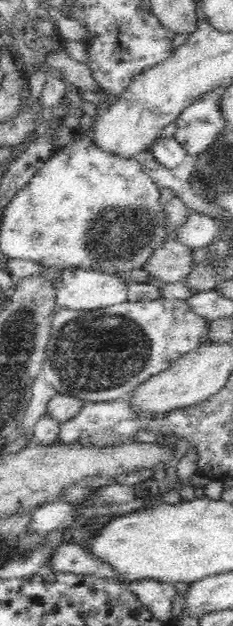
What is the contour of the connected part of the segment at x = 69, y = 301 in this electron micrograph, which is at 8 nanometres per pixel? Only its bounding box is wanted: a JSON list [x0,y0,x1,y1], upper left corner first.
[52,268,129,309]

